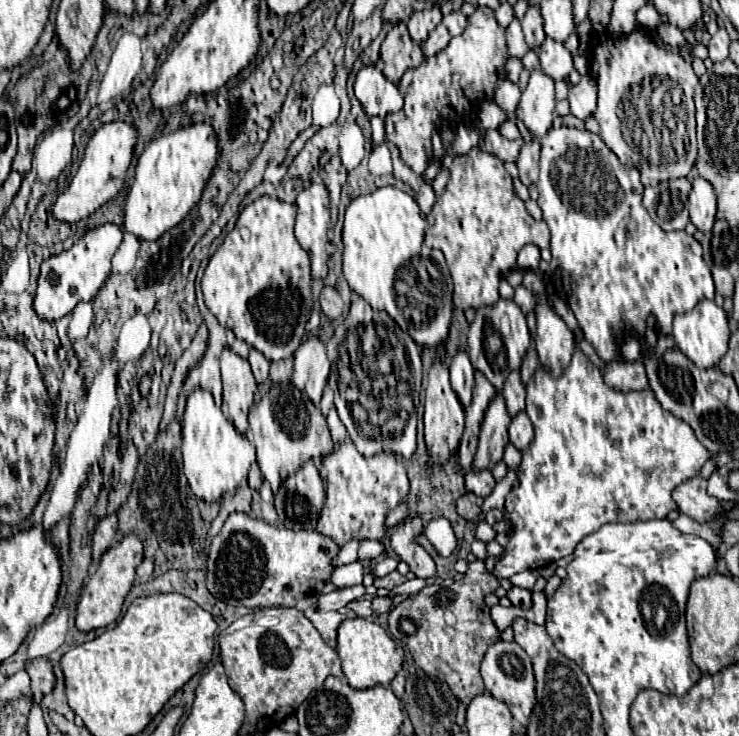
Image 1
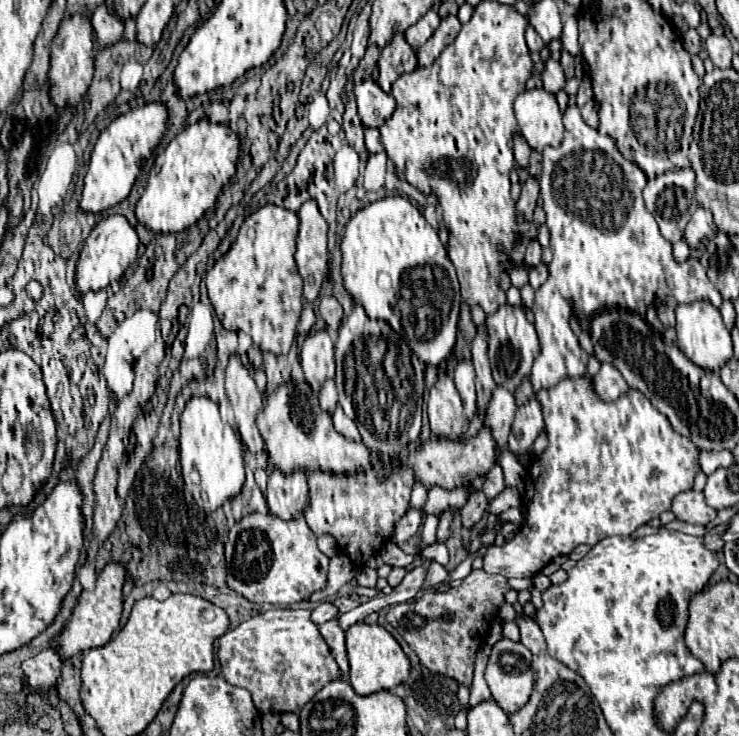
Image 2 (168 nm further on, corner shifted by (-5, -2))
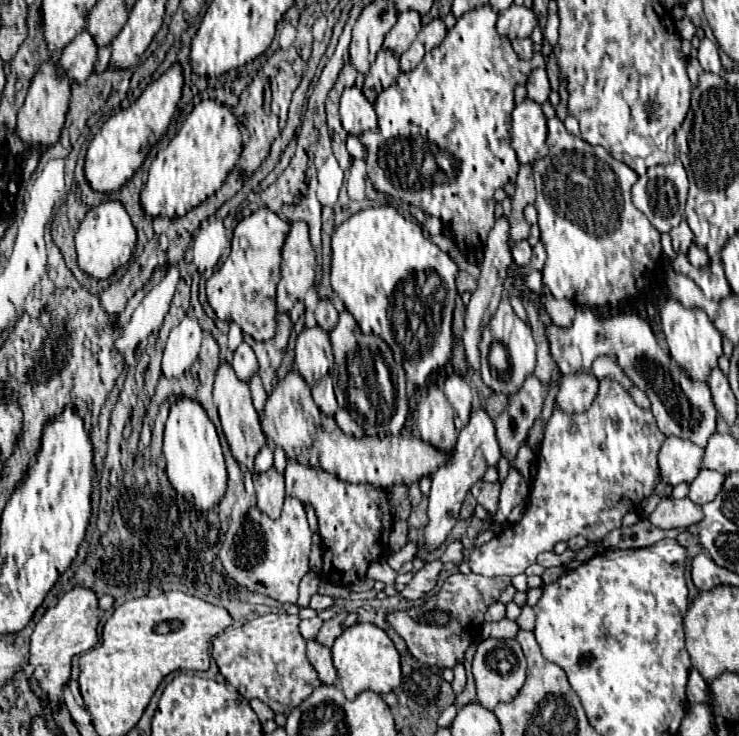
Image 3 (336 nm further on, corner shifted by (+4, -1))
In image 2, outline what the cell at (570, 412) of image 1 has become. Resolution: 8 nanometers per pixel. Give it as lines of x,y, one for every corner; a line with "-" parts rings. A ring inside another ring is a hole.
564,378
556,386
536,392
536,400
542,406
548,448
528,468
526,492
524,492
524,522
516,536
504,546
492,546
484,554
484,570
488,574
500,574
504,578
532,578
556,556
570,554
576,546
594,546
606,536
630,536
636,528
658,518
664,510
670,510
672,498
678,492
686,492
694,484
694,476
700,470
698,448
694,442
678,434
664,414
660,414
652,402
638,390
626,392
618,400
604,402
596,396
592,378

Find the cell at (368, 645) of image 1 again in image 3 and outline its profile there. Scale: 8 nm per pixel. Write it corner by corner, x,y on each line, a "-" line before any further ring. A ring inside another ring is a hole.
355,623
347,627
331,647
333,665
347,699
355,699
361,691
375,691
379,695
391,693
401,685
399,653
383,629
373,623

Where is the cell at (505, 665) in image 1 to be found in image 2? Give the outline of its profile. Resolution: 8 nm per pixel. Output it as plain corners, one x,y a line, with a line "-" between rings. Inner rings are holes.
502,638
500,642
494,644
492,648
492,656
488,660
488,666
486,666
486,682
490,686
490,692
492,692
492,698
498,702
498,706
502,710
506,710
508,714
514,714
518,712
522,706
528,704
530,700
530,692
532,692
532,668
530,668
530,662
532,662
532,654
530,650
520,644
520,642
512,642
512,640
506,640

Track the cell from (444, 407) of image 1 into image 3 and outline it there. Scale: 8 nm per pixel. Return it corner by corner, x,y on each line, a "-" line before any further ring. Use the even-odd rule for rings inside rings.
433,385
429,387
427,395
421,397
417,403
415,425
425,443
429,443
431,447
443,453
449,453
457,441
453,417
455,411
453,407
449,407
445,393
437,385

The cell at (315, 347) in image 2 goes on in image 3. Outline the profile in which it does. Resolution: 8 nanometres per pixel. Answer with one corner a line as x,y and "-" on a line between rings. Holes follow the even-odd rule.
319,325
303,329
295,341
295,363
307,385
315,385
323,375
327,375
333,365
329,333

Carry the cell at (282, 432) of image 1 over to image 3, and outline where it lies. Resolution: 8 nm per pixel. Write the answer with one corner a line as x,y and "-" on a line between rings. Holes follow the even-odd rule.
289,371
267,397
261,427
267,439
285,451
287,459
301,459
301,463
311,465
315,463
315,467
321,467
345,481
371,483
381,489
391,489
395,483
417,483
423,475
433,475
437,467
449,459
449,455
429,447
417,435
385,435
383,439
353,439
353,435
345,435
333,417
321,413
311,397
309,385
297,371

